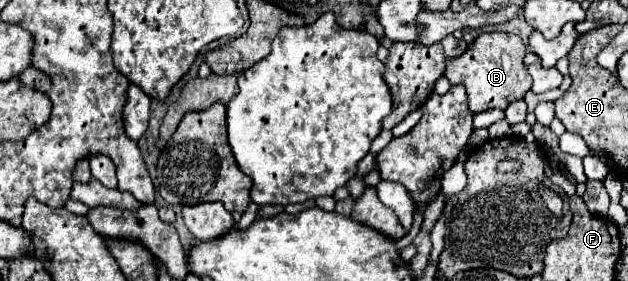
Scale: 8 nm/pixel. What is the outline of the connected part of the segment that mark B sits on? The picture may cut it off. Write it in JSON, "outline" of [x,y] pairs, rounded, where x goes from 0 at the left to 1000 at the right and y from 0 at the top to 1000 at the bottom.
{"outline":[[[763,117],[760,139],[744,167],[744,181],[712,217],[709,274],[721,302],[740,302],[747,345],[747,388],[753,402],[766,402],[775,388],[804,388],[817,359],[833,352],[833,338],[846,317],[846,267],[833,231],[833,203],[839,189],[830,132],[817,117]]]}

